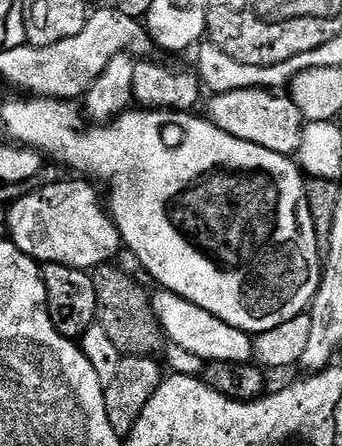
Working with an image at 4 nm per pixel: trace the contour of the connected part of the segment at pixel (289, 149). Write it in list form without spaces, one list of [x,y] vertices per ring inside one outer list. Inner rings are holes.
[[[266,88],[225,92],[210,99],[212,102],[208,104],[205,114],[214,126],[227,130],[229,136],[237,136],[237,140],[249,140],[249,144],[269,148],[269,152],[291,156],[301,144],[305,119],[290,97],[280,96],[280,93]]]

